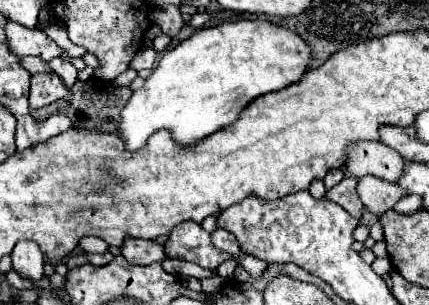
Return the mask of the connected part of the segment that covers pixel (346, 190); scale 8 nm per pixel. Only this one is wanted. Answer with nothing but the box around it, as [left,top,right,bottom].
[326,177,364,219]

